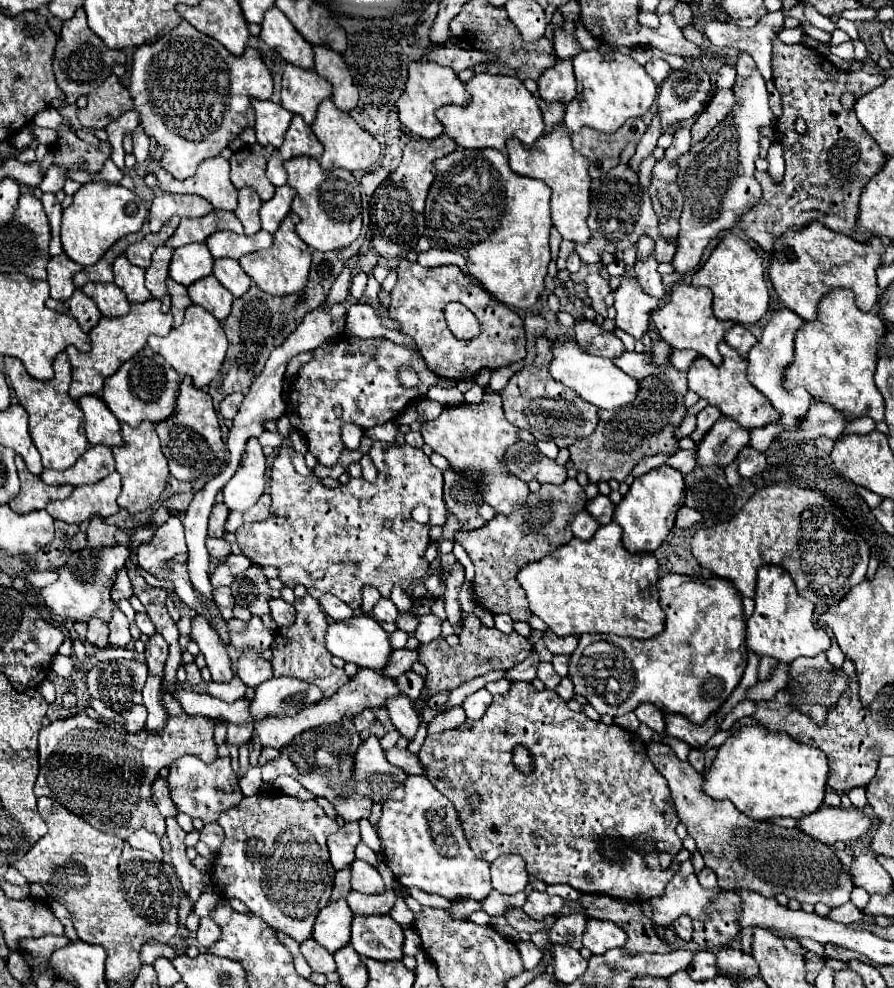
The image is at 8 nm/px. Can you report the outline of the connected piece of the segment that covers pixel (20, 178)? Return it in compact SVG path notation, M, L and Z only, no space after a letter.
M16 159L12 161L16 163L16 181L24 183L24 185L38 185L40 183L40 171L38 171L38 163L32 165L22 165Z

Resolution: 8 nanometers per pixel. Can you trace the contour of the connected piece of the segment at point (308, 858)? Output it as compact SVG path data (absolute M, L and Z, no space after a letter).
M282 793L244 797L236 807L224 811L218 823L226 833L218 857L212 863L212 881L220 895L226 899L240 899L252 915L264 919L270 927L298 943L310 939L318 911L328 905L336 873L328 861L324 831L338 831L338 823L330 819L316 801L300 801Z

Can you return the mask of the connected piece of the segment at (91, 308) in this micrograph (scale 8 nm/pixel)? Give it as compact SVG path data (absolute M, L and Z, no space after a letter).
M76 289L74 295L72 295L68 301L48 299L48 301L46 301L46 307L48 307L48 309L54 309L54 311L58 311L58 313L64 313L64 315L74 317L74 319L80 323L82 331L86 331L86 333L88 333L92 327L96 327L98 321L100 321L100 317L102 317L102 313L100 313L100 309L96 307L96 303L94 303L90 297L86 297L80 289Z

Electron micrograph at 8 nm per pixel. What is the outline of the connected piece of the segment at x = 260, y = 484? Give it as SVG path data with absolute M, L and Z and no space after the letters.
M252 437L246 443L246 451L242 455L238 471L222 489L224 503L228 505L230 511L246 511L264 493L264 485L266 485L266 457L262 453L262 445L258 443L258 439Z

